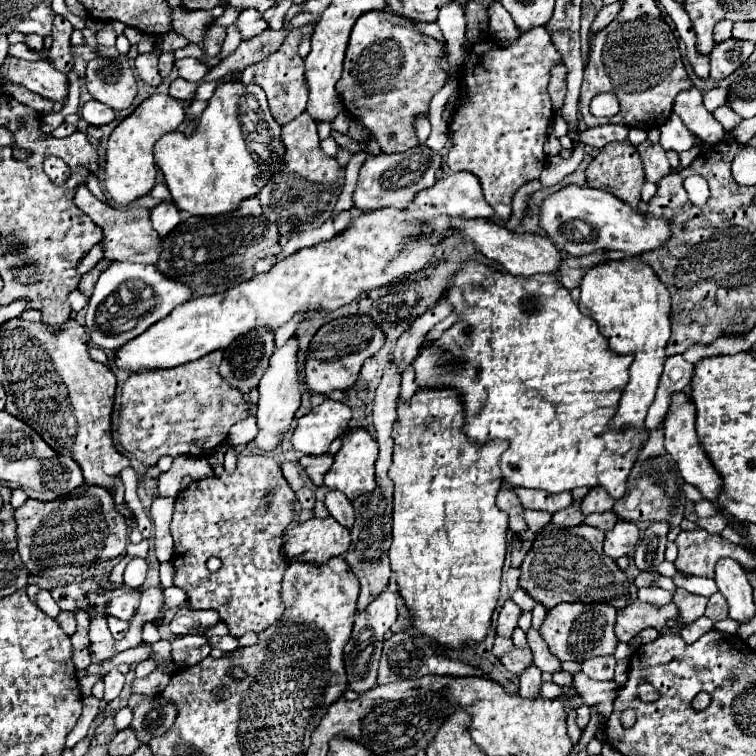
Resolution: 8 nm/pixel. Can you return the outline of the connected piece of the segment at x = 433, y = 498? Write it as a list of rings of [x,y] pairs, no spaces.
[[[424,387],[424,391],[416,391],[408,401],[398,399],[396,411],[398,417],[392,427],[394,455],[388,475],[394,481],[394,541],[390,547],[390,565],[400,595],[420,633],[454,649],[468,641],[480,643],[486,637],[490,617],[498,603],[500,573],[506,555],[508,515],[496,507],[496,493],[502,487],[498,463],[508,443],[472,443],[472,439],[464,437],[464,405],[456,391],[428,391]]]

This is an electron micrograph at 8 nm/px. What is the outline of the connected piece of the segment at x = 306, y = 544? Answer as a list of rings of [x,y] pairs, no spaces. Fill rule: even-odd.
[[[334,517],[310,519],[284,535],[284,555],[290,561],[326,563],[332,557],[344,555],[350,545],[350,531]]]

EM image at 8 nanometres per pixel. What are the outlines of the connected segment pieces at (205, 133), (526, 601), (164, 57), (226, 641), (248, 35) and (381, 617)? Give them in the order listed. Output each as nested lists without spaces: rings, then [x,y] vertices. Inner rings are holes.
[[[240,81],[220,85],[212,99],[208,101],[206,111],[198,119],[198,129],[192,137],[172,131],[166,133],[154,147],[154,159],[166,177],[166,185],[172,193],[172,201],[180,211],[186,211],[194,217],[214,217],[236,211],[244,199],[256,197],[262,187],[270,181],[274,171],[284,167],[284,143],[282,143],[282,125],[270,115],[266,93],[258,85],[244,87]]]
[[[522,589],[514,591],[514,593],[510,595],[510,599],[512,599],[522,611],[530,611],[530,609],[534,609],[534,605],[536,605],[536,601],[534,601],[526,591],[522,591]]]
[[[164,51],[162,55],[159,55],[158,71],[162,78],[165,78],[170,74],[174,67],[175,61],[176,57],[174,57],[174,53],[168,53],[168,51]]]
[[[226,635],[226,637],[218,637],[218,639],[212,639],[212,643],[218,647],[218,649],[222,649],[222,651],[236,651],[240,645],[238,645],[238,639],[234,639],[234,637],[230,637],[230,635]]]
[[[244,9],[242,15],[238,17],[238,27],[240,27],[240,35],[244,41],[260,35],[262,31],[266,31],[270,25],[266,23],[266,19],[256,11],[256,9]]]
[[[384,589],[370,605],[366,611],[356,615],[354,631],[344,647],[344,665],[346,665],[346,675],[348,675],[348,687],[356,693],[364,693],[372,687],[376,687],[376,677],[378,677],[378,663],[382,655],[382,645],[384,645],[384,633],[392,627],[392,623],[398,617],[396,611],[396,601],[398,595],[392,593],[390,589]]]

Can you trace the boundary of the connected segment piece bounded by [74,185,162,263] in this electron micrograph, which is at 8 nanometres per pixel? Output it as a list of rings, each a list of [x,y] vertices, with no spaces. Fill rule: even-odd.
[[[80,185],[76,189],[76,199],[80,211],[84,211],[102,231],[104,231],[104,257],[110,261],[130,261],[130,263],[158,263],[160,259],[160,243],[162,237],[158,237],[150,223],[150,211],[142,207],[130,207],[130,209],[114,209],[102,201],[98,201],[86,185]]]

